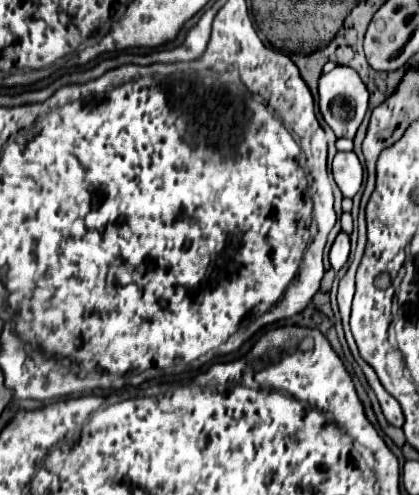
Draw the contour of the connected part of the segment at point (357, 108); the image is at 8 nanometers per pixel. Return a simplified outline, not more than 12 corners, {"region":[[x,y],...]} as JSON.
{"region":[[349,66],[319,78],[319,108],[337,138],[353,138],[369,92]]}

